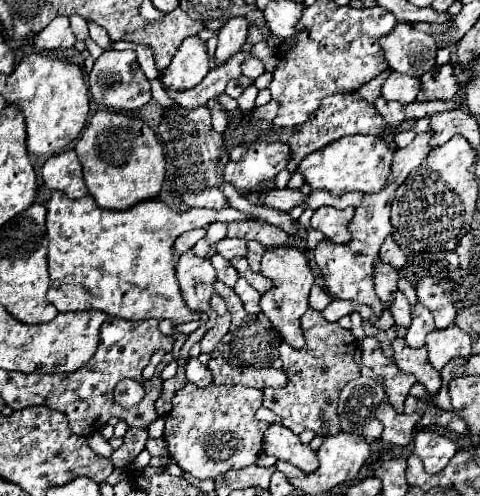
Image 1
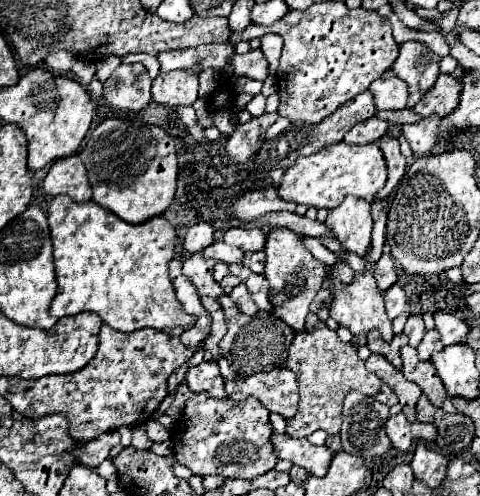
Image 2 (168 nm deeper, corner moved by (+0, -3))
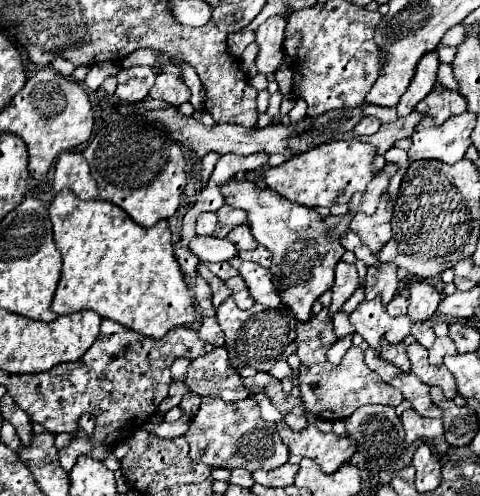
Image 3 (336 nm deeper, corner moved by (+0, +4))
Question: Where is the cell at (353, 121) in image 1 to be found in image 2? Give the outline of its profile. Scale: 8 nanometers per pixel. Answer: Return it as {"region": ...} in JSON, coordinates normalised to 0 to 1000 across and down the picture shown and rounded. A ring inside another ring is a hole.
{"region":[[[773,236],[769,244],[744,248],[723,272],[719,272],[719,288],[748,288],[748,292],[765,292],[785,284],[794,272],[802,268],[802,244],[790,236]]]}

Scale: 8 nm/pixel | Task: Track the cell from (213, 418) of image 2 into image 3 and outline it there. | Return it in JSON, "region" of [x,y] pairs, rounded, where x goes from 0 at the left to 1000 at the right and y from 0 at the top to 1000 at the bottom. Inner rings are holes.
{"region":[[[515,798],[498,810],[465,810],[452,802],[419,802],[419,819],[398,847],[385,883],[398,899],[394,923],[440,944],[510,944],[531,948],[569,948],[590,940],[602,923],[598,899],[573,871],[569,855],[544,847],[540,815],[527,798]]]}

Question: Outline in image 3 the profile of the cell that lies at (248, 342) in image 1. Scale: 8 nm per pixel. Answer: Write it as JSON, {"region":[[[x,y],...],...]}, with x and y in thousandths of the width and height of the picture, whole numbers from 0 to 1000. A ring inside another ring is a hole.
{"region":[[[477,597],[452,621],[456,657],[469,669],[469,702],[477,710],[477,730],[485,742],[523,738],[531,746],[565,746],[565,738],[581,726],[598,726],[598,718],[615,714],[615,657],[619,645],[602,629],[585,625],[535,625],[535,613],[519,625],[498,625],[490,605]]]}

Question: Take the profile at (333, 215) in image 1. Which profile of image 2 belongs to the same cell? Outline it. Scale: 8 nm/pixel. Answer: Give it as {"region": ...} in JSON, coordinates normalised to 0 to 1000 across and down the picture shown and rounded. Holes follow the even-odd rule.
{"region":[[[719,401],[706,417],[685,425],[677,450],[723,506],[752,518],[765,514],[773,498],[777,442],[773,413],[760,401]]]}

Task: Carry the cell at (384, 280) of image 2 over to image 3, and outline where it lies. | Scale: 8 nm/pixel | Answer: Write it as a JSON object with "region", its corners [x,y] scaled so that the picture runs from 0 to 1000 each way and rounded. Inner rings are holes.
{"region":[[[819,528],[765,540],[765,577],[760,577],[765,605],[794,597],[794,605],[806,613],[827,593],[827,585],[831,585],[827,536]]]}

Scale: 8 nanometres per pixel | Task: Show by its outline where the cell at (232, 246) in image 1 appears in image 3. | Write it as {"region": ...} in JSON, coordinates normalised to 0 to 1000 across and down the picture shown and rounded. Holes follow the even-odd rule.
{"region":[[[406,476],[394,500],[419,528],[469,528],[494,516],[494,496],[481,484],[452,476]]]}

